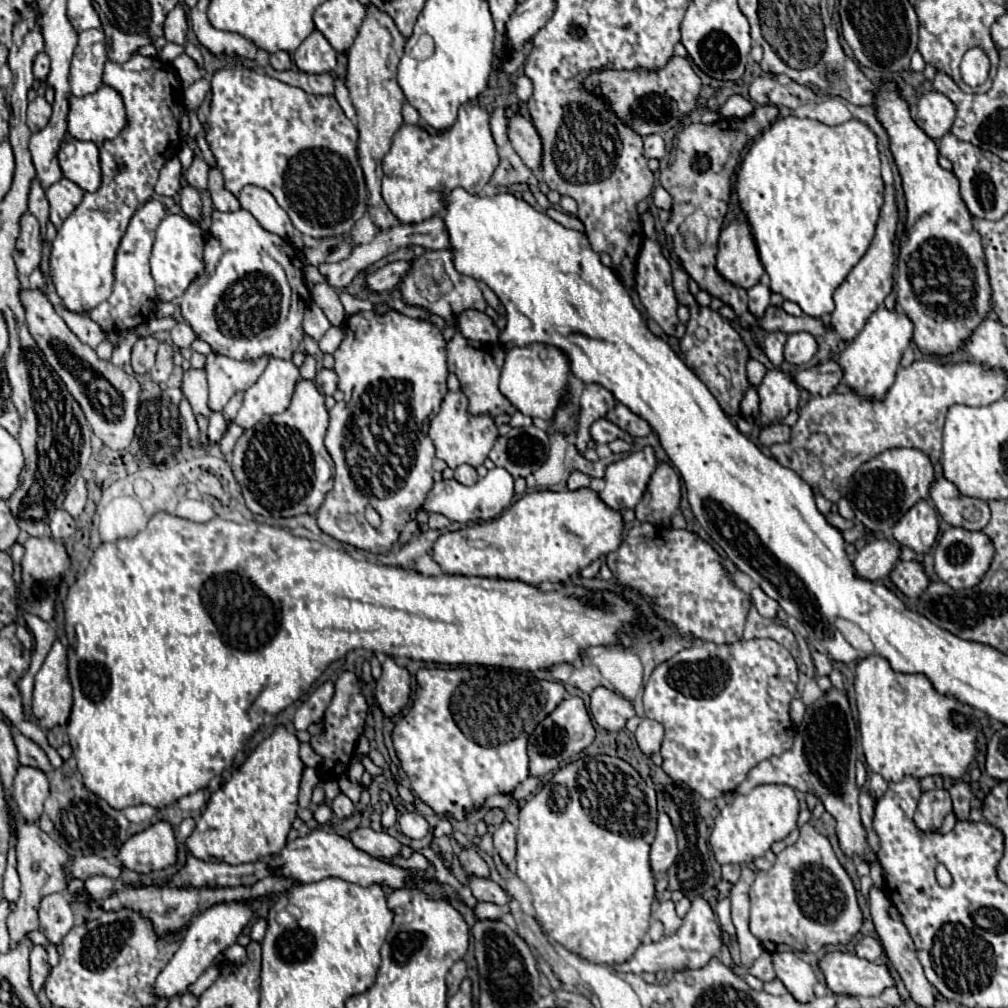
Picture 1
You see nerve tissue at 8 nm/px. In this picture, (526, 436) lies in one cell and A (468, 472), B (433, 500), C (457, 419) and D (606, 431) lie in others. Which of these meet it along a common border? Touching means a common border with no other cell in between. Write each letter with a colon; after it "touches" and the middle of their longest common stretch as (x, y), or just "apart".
A: apart
B: touches (506, 470)
C: touches (492, 445)
D: apart

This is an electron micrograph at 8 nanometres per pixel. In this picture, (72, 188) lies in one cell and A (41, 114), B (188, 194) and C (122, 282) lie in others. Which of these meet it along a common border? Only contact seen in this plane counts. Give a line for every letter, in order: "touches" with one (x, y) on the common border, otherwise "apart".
A: apart
B: apart
C: apart

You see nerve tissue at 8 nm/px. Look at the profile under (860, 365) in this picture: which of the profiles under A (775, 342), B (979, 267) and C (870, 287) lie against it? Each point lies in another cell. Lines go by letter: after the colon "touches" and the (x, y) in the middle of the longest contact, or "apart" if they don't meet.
A: apart
B: touches (912, 327)
C: touches (865, 323)

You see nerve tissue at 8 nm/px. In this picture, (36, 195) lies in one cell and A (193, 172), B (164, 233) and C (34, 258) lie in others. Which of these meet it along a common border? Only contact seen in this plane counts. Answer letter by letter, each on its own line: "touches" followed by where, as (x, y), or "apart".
A: apart
B: apart
C: touches (38, 222)

